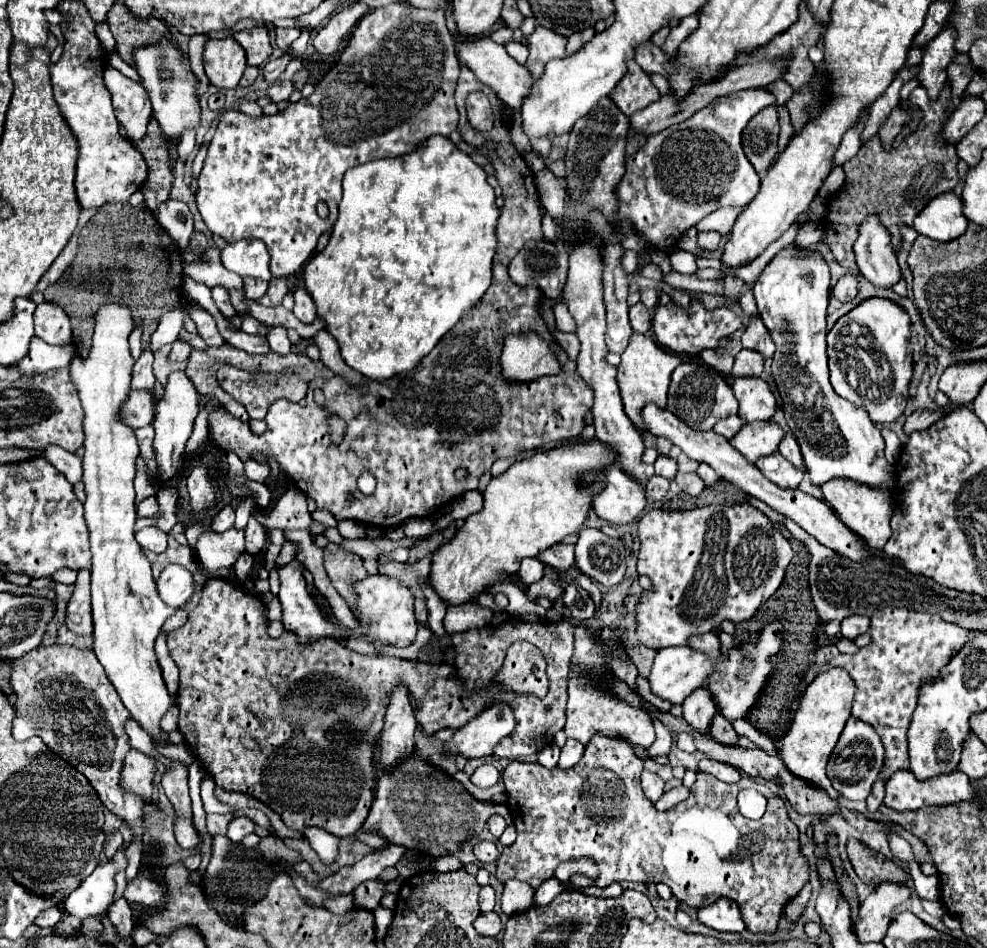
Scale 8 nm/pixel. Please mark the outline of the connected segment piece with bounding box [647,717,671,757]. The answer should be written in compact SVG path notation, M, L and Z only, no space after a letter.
M653 717L653 723L655 723L655 733L657 733L657 739L655 743L647 749L651 757L657 757L657 755L667 755L669 749L671 749L671 733Z

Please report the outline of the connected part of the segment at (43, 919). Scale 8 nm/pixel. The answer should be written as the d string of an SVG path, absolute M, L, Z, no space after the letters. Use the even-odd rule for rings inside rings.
M51 907L47 913L39 915L39 919L37 919L35 923L37 923L39 927L53 927L53 925L57 925L57 923L59 923L59 919L61 919L59 909L57 909L57 907Z

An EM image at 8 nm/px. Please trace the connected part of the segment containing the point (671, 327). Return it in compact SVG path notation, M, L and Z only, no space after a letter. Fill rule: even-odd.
M691 299L691 309L687 313L683 313L683 309L679 309L673 303L669 303L667 307L657 307L653 311L653 333L657 341L675 353L699 353L707 347L715 349L719 345L719 339L729 337L739 327L743 327L743 323L729 307L707 311L695 299Z

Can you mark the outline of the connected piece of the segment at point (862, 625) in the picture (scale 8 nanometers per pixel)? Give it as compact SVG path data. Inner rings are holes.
M851 615L841 621L841 635L845 639L855 639L855 637L867 633L869 623L871 623L871 619L865 615Z

